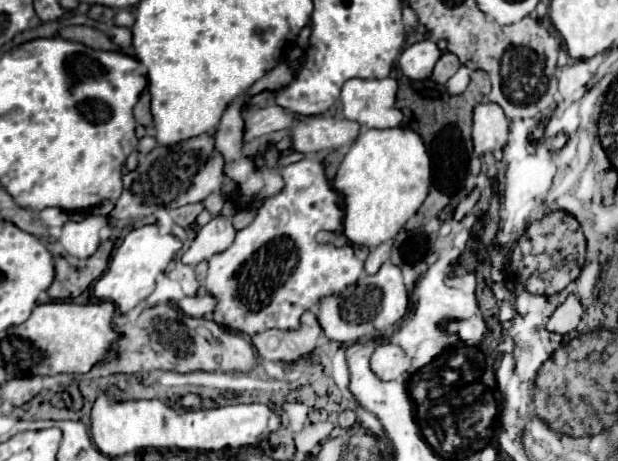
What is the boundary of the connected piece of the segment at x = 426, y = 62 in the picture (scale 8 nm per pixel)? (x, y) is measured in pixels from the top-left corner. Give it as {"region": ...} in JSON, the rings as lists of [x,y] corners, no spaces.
{"region":[[[423,39],[419,43],[413,43],[411,47],[407,47],[401,53],[399,67],[405,77],[415,79],[415,81],[423,81],[423,79],[431,77],[431,71],[433,71],[439,57],[441,57],[441,51],[437,49],[435,41]]]}

